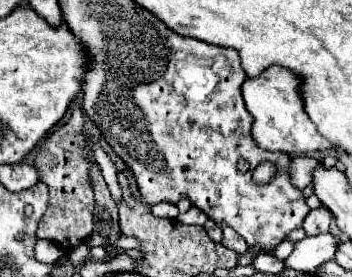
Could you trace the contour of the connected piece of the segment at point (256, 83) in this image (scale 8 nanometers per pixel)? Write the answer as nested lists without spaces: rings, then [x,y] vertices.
[[[269,66],[257,78],[247,78],[243,82],[243,100],[253,116],[251,136],[265,150],[281,150],[289,156],[303,156],[313,150],[331,148],[331,144],[317,132],[315,124],[303,110],[303,100],[299,96],[299,80],[293,72],[281,66]]]

